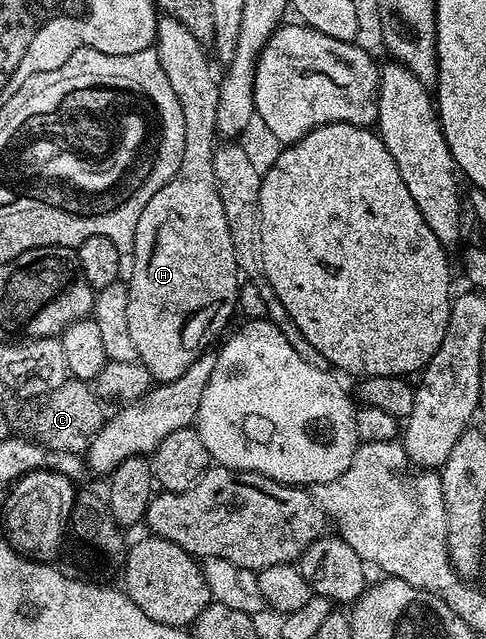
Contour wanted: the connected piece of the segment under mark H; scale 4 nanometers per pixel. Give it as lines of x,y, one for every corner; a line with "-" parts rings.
171,16
157,21
154,49
174,94
178,96
178,104
182,104
182,116
186,119
186,148
178,172
174,172
171,180
150,196
138,216
130,255
132,279
126,282
126,320
130,323
130,336
134,339
139,361
144,363
157,383
163,384
181,378
198,356
213,349
216,337
227,328
232,313
237,313
242,271
236,261
234,240
230,236
230,224
226,224
226,208
222,208
220,186
216,183
212,163
218,145
215,120
220,88
218,74
212,71
213,59
210,54
208,59
205,43
198,41
186,24

